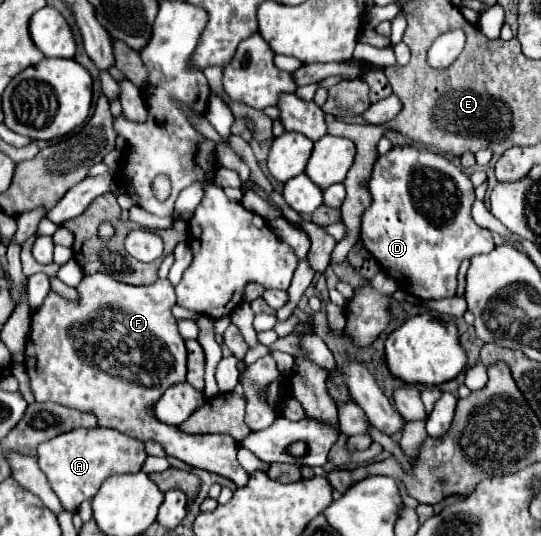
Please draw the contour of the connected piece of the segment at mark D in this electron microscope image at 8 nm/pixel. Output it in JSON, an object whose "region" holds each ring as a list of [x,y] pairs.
{"region":[[[394,145],[386,155],[380,155],[370,179],[372,203],[362,215],[362,243],[380,263],[382,271],[392,275],[398,287],[420,299],[446,299],[456,295],[458,269],[464,259],[494,249],[494,239],[488,229],[474,223],[470,209],[474,203],[474,185],[468,173],[444,155],[422,147]]]}

